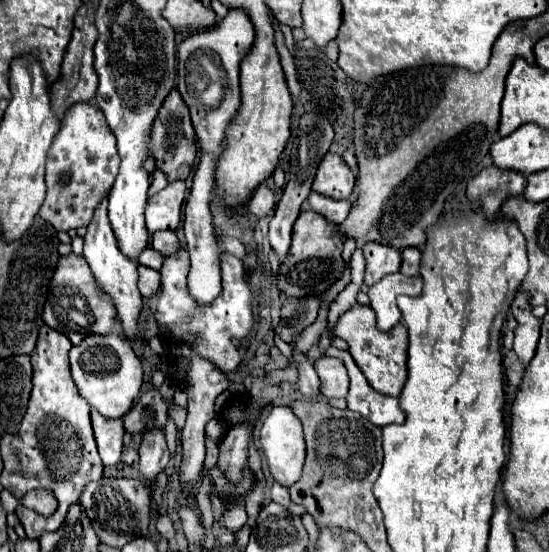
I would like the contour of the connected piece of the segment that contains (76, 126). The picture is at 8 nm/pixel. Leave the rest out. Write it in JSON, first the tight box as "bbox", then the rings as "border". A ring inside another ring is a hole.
{"bbox":[38,102,120,230],"border":[[[96,102],[72,104],[64,114],[60,122],[60,132],[56,134],[46,156],[48,192],[38,216],[44,222],[52,224],[56,230],[88,226],[96,206],[102,202],[102,198],[108,196],[118,176],[118,166],[120,156],[116,150],[116,136],[106,124],[102,110],[96,106]],[[60,172],[70,172],[72,180],[68,184],[60,184]]]}

